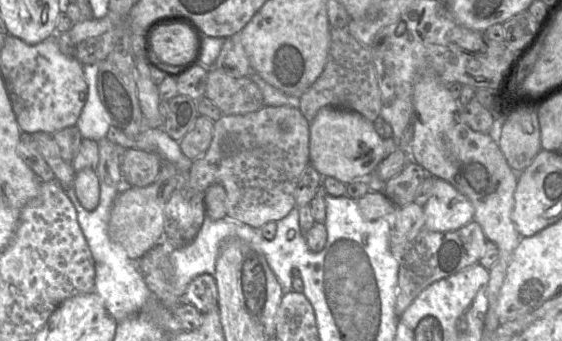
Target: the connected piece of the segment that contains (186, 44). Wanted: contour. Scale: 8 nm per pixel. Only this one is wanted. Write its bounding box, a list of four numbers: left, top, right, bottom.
[147,25,196,66]

